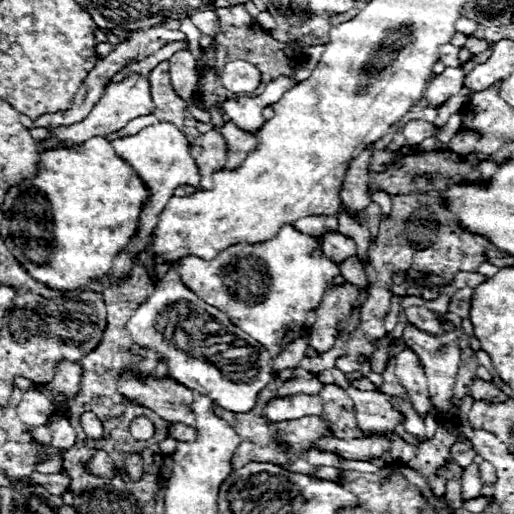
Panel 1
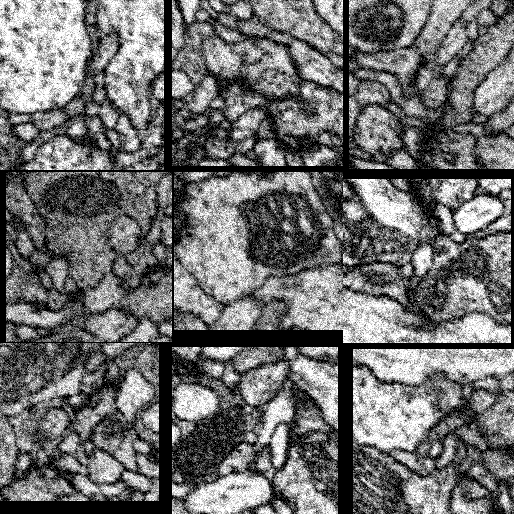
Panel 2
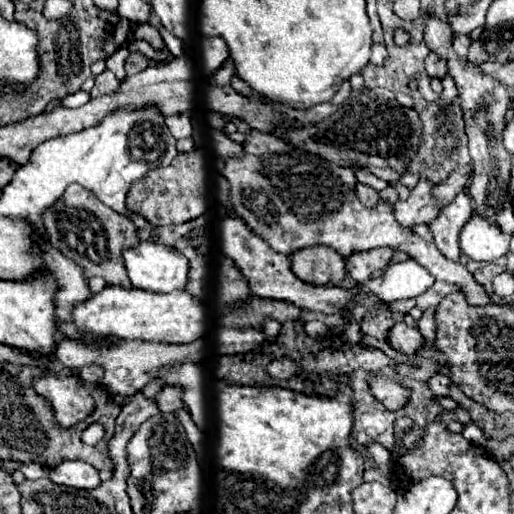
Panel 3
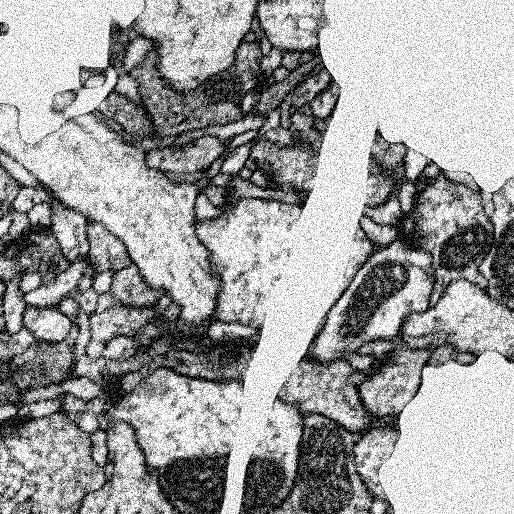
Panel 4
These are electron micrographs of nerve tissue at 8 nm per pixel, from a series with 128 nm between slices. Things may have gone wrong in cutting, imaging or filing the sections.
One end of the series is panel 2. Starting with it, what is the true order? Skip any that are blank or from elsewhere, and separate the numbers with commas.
2, 1, 4, 3

